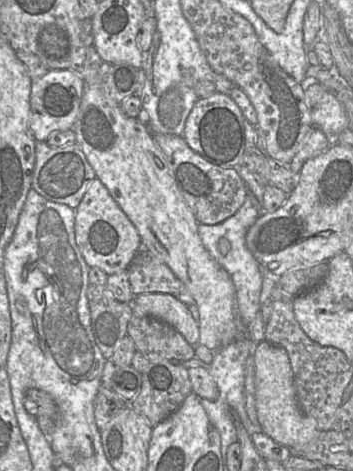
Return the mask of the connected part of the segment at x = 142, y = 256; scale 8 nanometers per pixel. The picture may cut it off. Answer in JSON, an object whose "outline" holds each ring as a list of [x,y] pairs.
{"outline":[[[142,242],[126,271],[134,296],[143,293],[164,293],[174,296],[188,308],[195,304],[186,285],[159,254],[152,252]]]}

